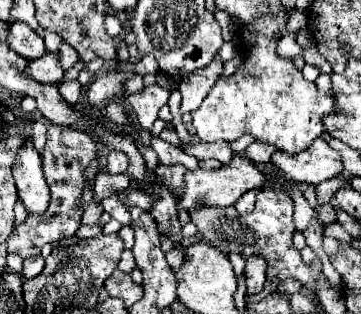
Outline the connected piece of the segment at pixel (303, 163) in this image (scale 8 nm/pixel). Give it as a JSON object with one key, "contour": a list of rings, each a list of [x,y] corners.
{"contour":[[[318,137],[306,151],[298,155],[286,155],[282,151],[276,151],[270,161],[288,179],[308,185],[318,185],[326,179],[334,179],[344,171],[340,153],[334,151],[322,137]]]}

